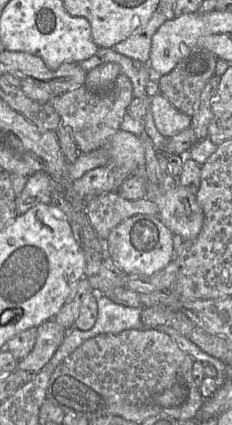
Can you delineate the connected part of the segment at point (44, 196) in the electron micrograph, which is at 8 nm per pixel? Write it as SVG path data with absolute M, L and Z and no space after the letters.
M43 172L29 176L23 191L16 197L17 216L25 214L39 203L50 204L52 193L57 188L52 178Z

